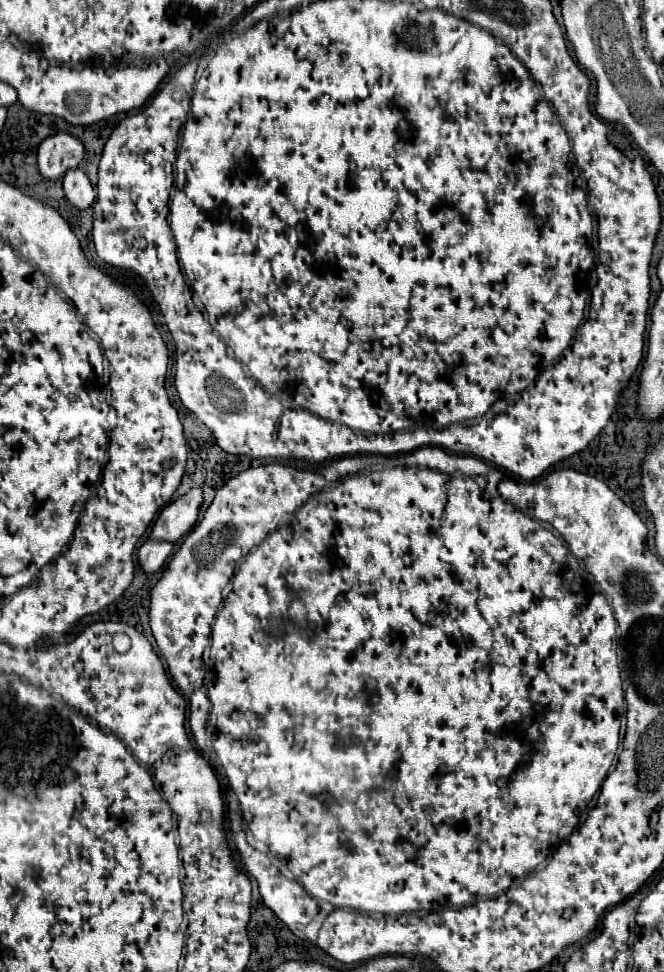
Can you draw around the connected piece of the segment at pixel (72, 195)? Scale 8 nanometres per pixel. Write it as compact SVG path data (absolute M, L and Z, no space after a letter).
M82 167L76 169L68 169L68 173L64 173L64 195L68 197L68 201L78 207L78 209L86 209L92 205L94 201L94 189L90 183L90 177L86 175L86 171Z

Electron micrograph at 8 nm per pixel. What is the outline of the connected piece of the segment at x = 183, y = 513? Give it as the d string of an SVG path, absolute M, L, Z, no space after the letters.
M194 487L160 511L150 537L152 539L160 537L164 541L176 543L182 535L186 535L194 527L200 505L202 505L202 489Z

